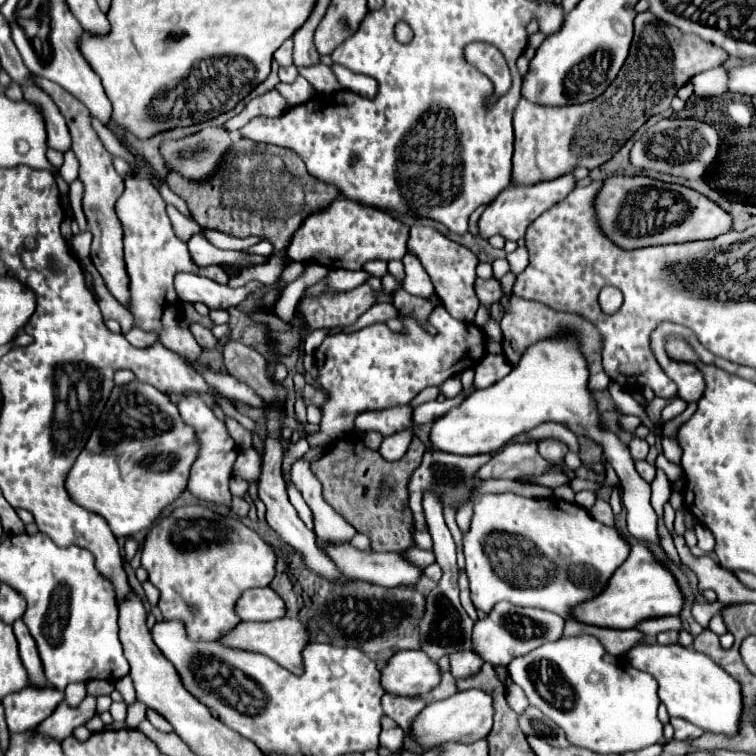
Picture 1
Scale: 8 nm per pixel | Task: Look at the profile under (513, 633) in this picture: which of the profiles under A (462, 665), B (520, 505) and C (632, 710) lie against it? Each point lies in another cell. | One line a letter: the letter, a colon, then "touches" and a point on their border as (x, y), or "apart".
A: touches (478, 655)
B: touches (528, 606)
C: touches (534, 649)

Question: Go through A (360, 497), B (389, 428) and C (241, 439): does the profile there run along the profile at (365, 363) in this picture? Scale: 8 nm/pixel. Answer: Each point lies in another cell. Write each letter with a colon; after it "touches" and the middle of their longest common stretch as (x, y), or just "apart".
A: touches (340, 439)
B: touches (376, 409)
C: apart

